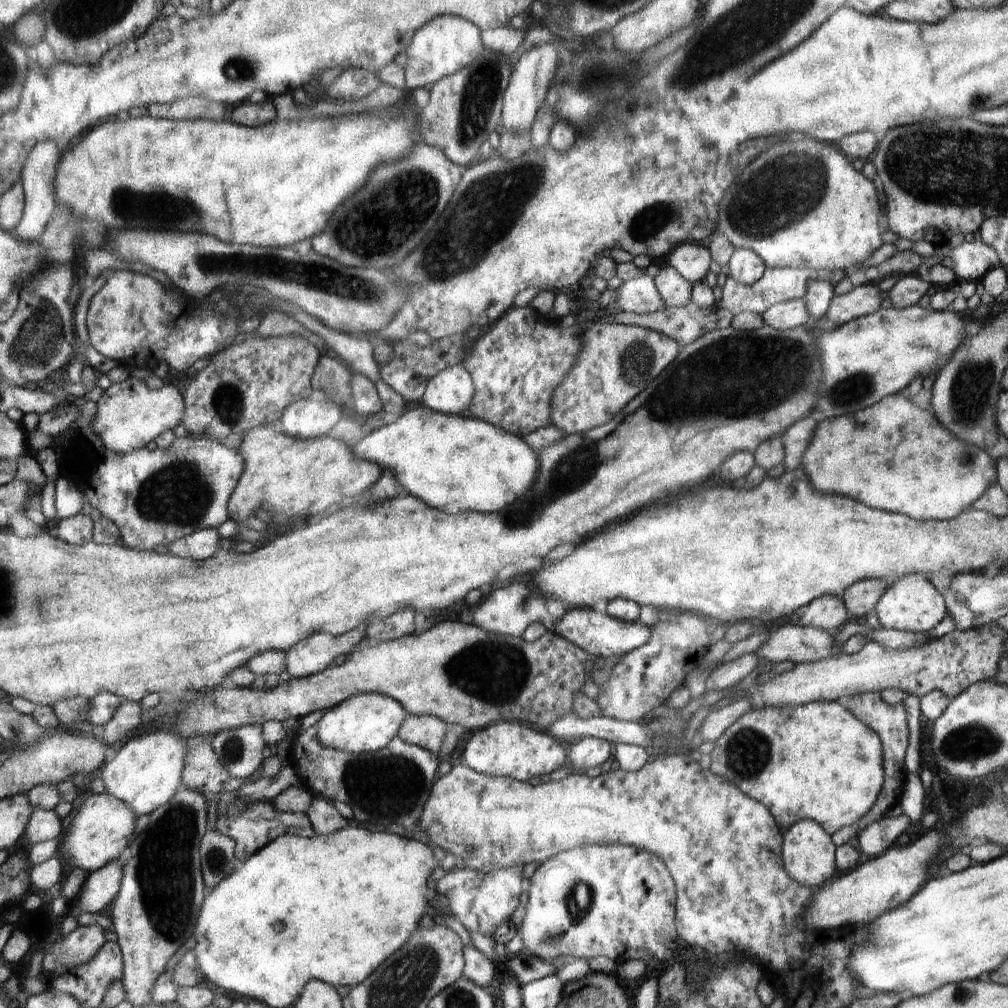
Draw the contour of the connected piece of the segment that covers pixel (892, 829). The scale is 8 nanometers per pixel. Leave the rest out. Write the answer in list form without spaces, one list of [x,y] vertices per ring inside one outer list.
[[[884,817],[869,824],[858,836],[860,850],[868,856],[880,856],[885,850],[897,845],[898,837],[910,826],[910,817]]]

